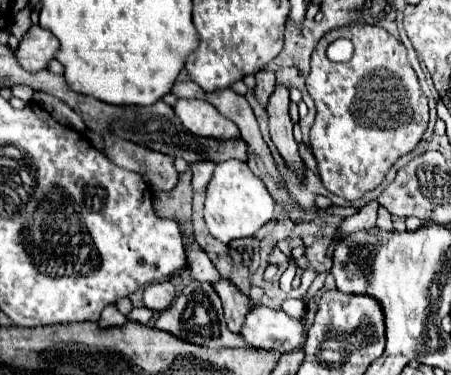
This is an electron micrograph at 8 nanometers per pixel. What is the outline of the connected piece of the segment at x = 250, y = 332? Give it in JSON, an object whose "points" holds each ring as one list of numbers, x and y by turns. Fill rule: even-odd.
{"points":[[254,306,244,318,240,336,254,348,268,348,284,354,300,346,304,338,304,326,300,320,290,318,282,310]]}

